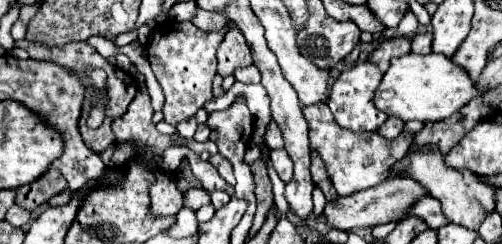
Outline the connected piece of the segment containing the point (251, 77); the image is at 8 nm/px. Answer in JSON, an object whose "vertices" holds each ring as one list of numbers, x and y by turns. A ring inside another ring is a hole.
{"vertices":[[247,66,247,68,235,70,235,80,243,82,243,84,255,84,261,80,261,76,259,76,259,70,255,66]]}

